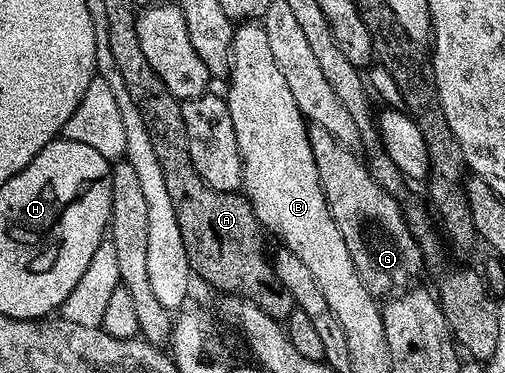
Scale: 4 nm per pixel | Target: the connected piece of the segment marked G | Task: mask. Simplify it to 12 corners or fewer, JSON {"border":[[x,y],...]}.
{"border":[[313,124],[328,209],[369,292],[415,285],[426,261],[399,199]]}

